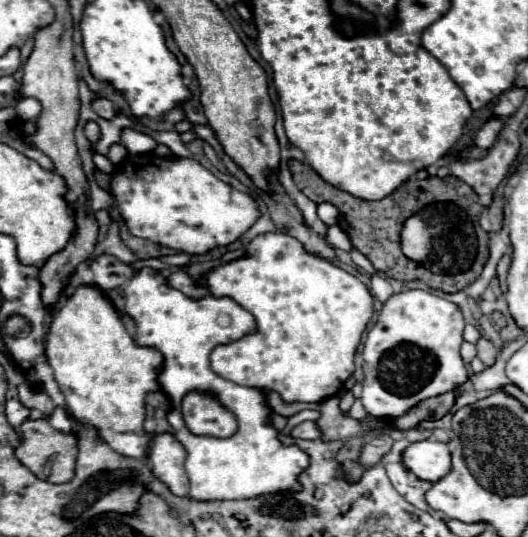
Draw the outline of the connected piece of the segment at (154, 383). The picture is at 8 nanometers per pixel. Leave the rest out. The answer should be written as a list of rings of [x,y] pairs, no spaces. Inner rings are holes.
[[[80,286],[70,298],[64,300],[60,308],[56,308],[50,330],[48,330],[48,342],[46,342],[46,356],[48,364],[54,370],[54,378],[66,398],[66,404],[72,412],[72,416],[88,426],[94,426],[100,434],[100,438],[118,454],[130,456],[130,458],[142,458],[148,456],[152,464],[152,474],[160,482],[164,482],[174,496],[186,496],[188,494],[188,476],[184,472],[184,460],[186,450],[184,446],[172,436],[172,434],[148,434],[144,430],[144,398],[148,392],[158,390],[158,374],[162,372],[162,354],[154,348],[138,346],[132,336],[126,332],[120,314],[114,310],[110,300],[96,290],[94,286]]]

